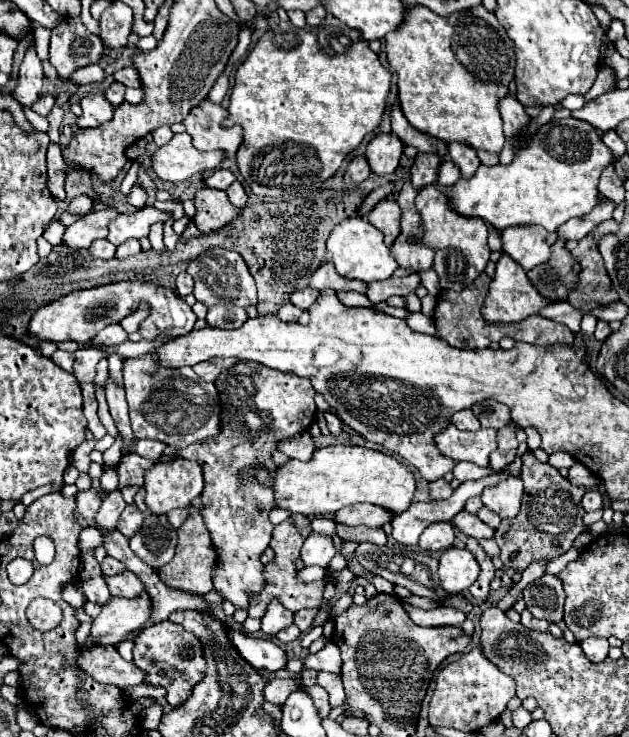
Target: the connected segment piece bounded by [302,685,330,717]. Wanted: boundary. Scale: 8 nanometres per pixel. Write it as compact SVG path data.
M312 685L312 687L302 687L302 691L306 691L312 701L314 701L314 707L318 709L318 715L320 717L328 717L330 713L330 703L328 703L328 693L320 687L320 685Z

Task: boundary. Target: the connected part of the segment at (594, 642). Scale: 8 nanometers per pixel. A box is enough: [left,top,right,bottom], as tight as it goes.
[580,637,608,661]

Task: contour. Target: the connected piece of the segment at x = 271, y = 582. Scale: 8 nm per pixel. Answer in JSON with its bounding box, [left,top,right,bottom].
[248,515,324,619]

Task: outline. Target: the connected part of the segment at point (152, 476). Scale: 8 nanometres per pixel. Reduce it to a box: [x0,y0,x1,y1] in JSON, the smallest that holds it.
[146,459,204,515]

